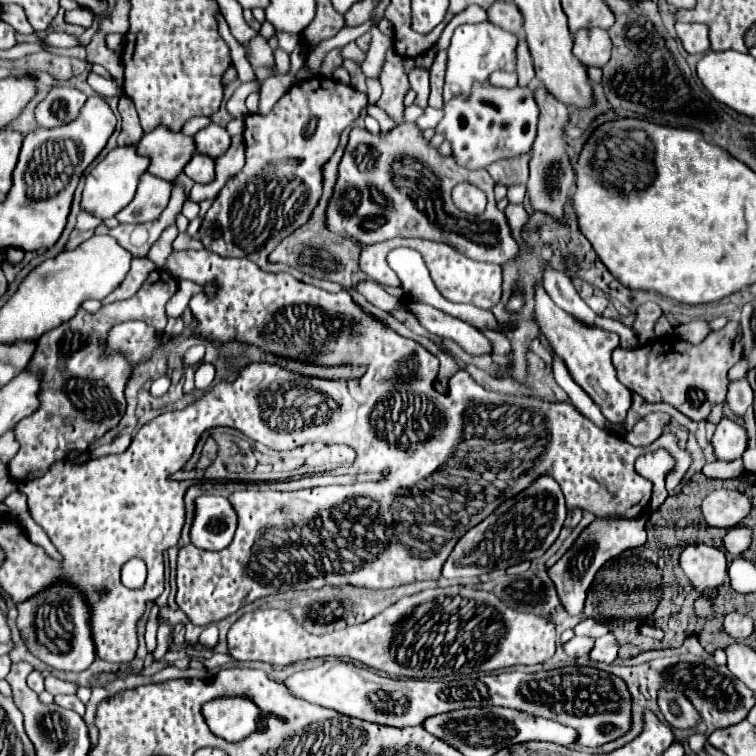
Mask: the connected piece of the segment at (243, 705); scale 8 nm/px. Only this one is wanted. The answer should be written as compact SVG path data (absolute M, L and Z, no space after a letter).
M216 699L216 701L208 701L202 707L202 715L206 725L210 727L210 731L216 737L222 737L226 741L232 741L232 737L248 737L250 733L256 731L256 721L260 719L260 711L258 707L254 707L254 703L250 703L250 699Z

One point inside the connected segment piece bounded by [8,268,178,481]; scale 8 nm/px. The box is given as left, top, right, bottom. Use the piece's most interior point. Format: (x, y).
(82, 397)

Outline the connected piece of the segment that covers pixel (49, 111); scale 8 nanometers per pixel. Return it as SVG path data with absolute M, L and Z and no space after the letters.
M54 87L46 99L36 107L36 121L40 127L60 127L74 121L86 103L86 95L74 87Z

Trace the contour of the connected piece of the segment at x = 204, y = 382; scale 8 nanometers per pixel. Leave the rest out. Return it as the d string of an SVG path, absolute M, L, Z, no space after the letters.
M202 364L195 373L195 387L200 391L209 388L215 378L215 368L212 364Z

